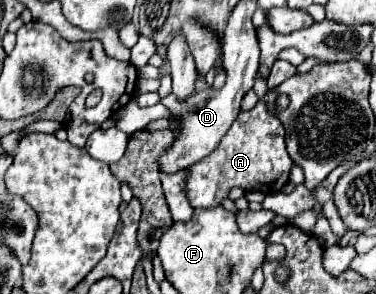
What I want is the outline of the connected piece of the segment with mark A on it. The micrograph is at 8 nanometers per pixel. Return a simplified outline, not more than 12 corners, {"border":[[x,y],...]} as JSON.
{"border":[[257,102],[185,172],[193,208],[233,186],[279,192],[293,160],[281,120]]}

